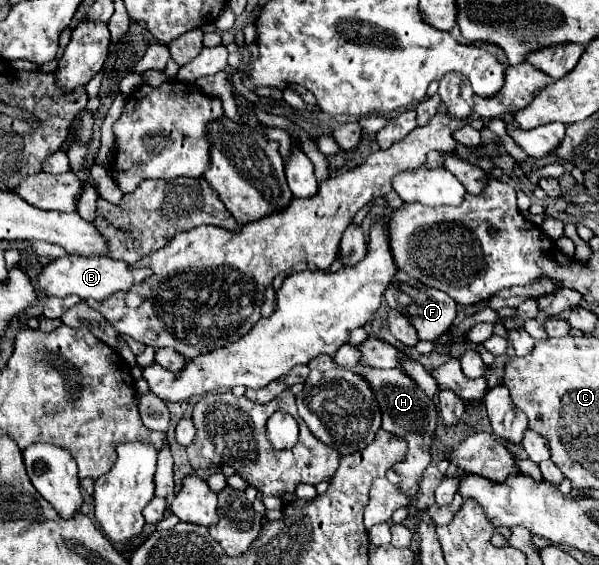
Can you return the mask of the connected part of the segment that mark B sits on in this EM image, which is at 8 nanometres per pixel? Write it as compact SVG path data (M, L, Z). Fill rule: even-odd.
M70 255L70 257L60 257L60 259L48 263L42 269L38 283L46 295L56 295L56 297L78 295L80 299L106 299L106 295L112 295L114 291L140 283L142 279L150 277L150 273L152 273L150 269L132 269L126 261L118 261L118 259L110 259L110 257Z

